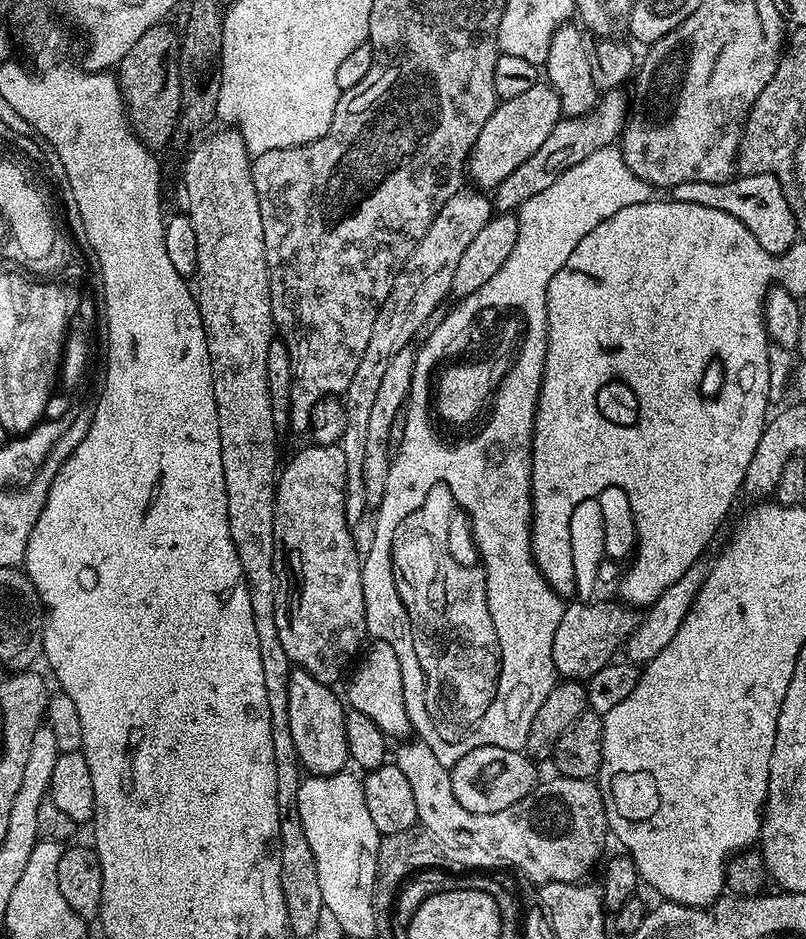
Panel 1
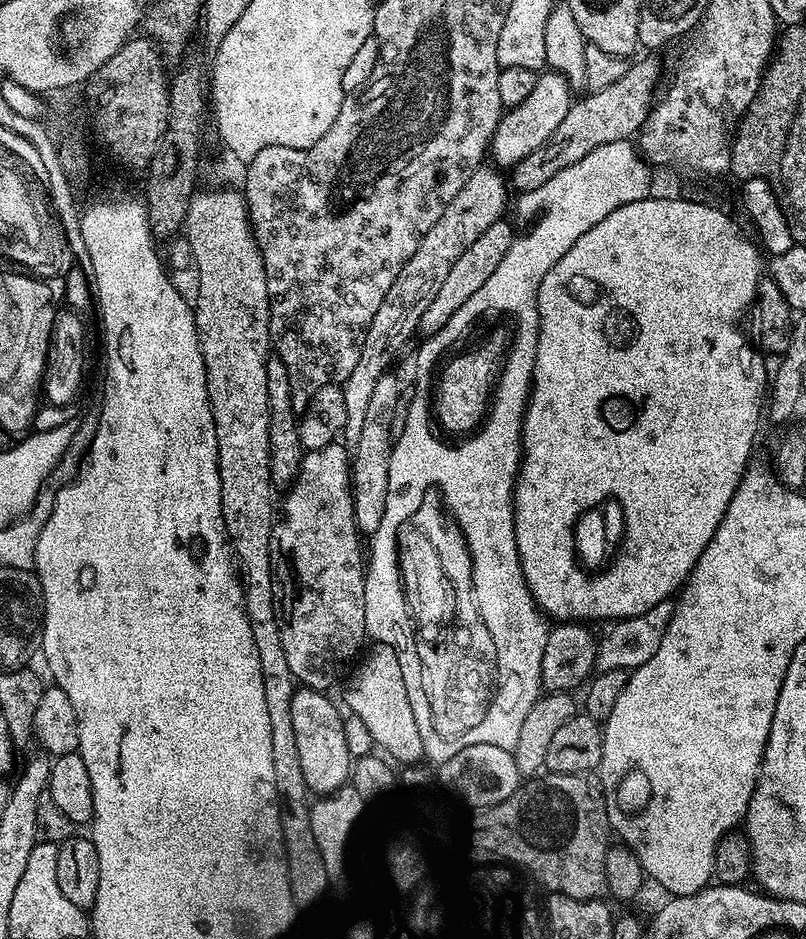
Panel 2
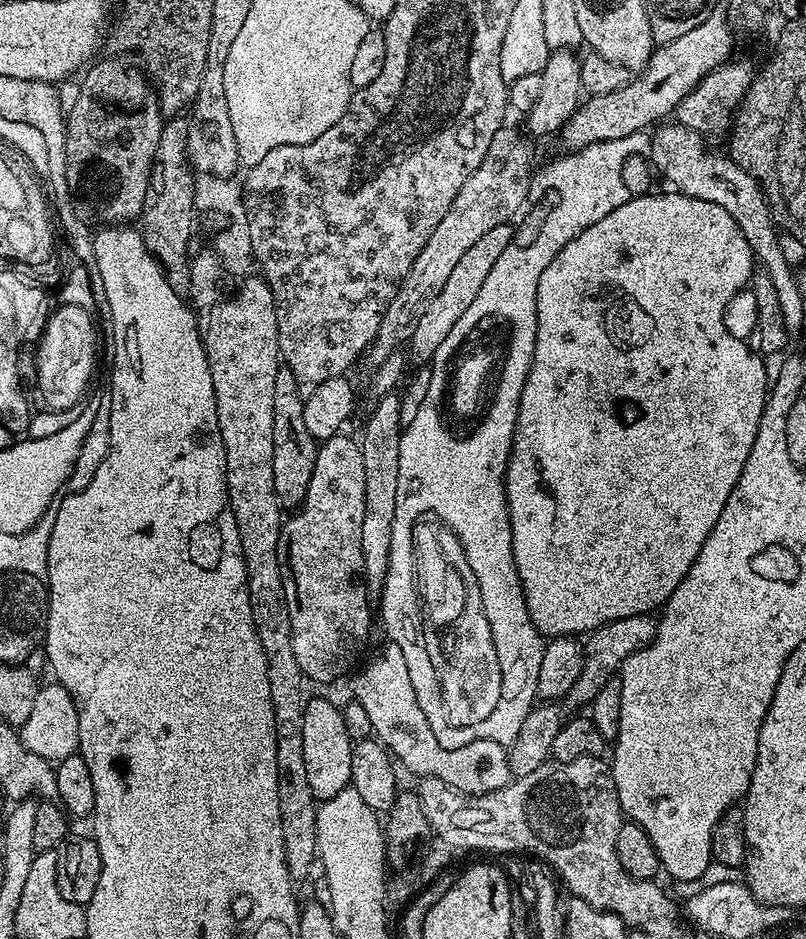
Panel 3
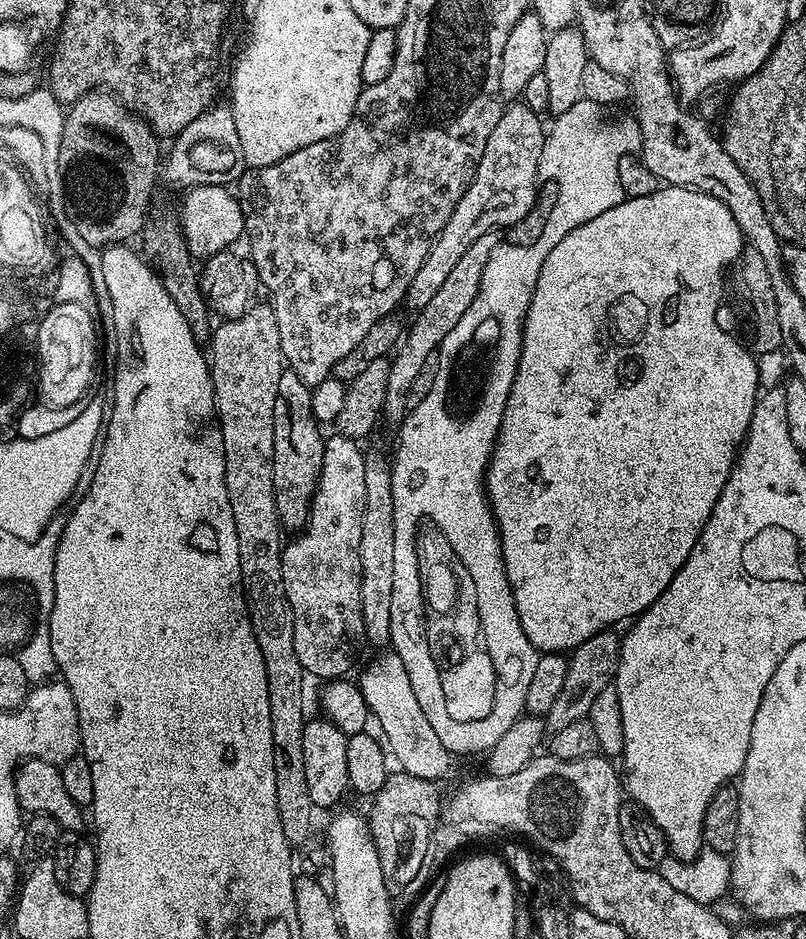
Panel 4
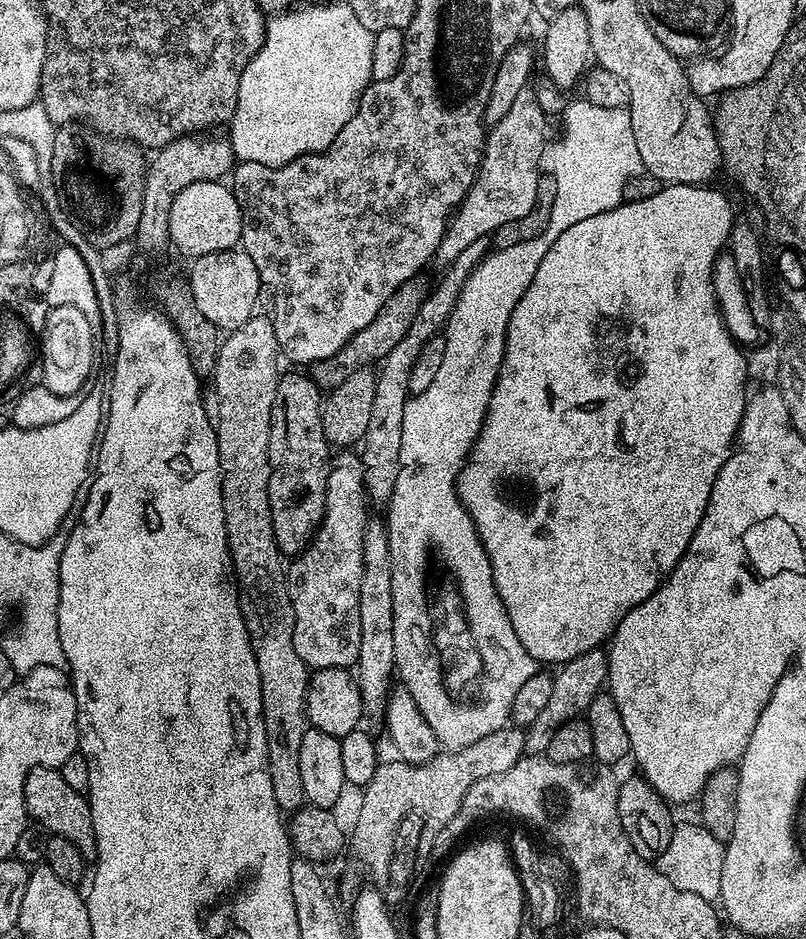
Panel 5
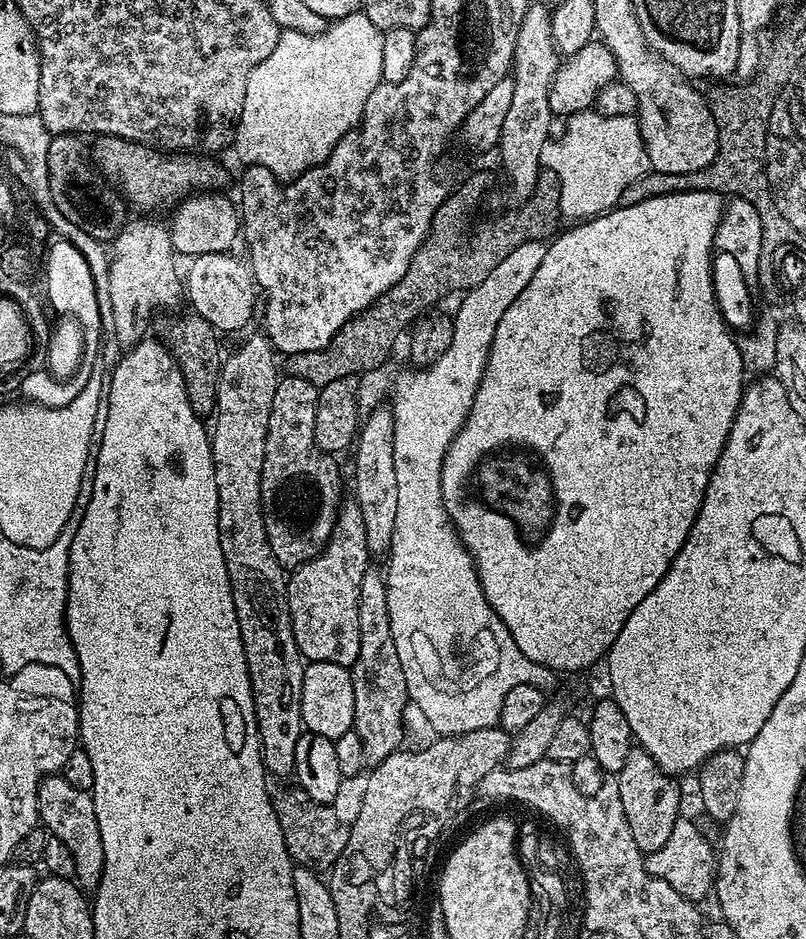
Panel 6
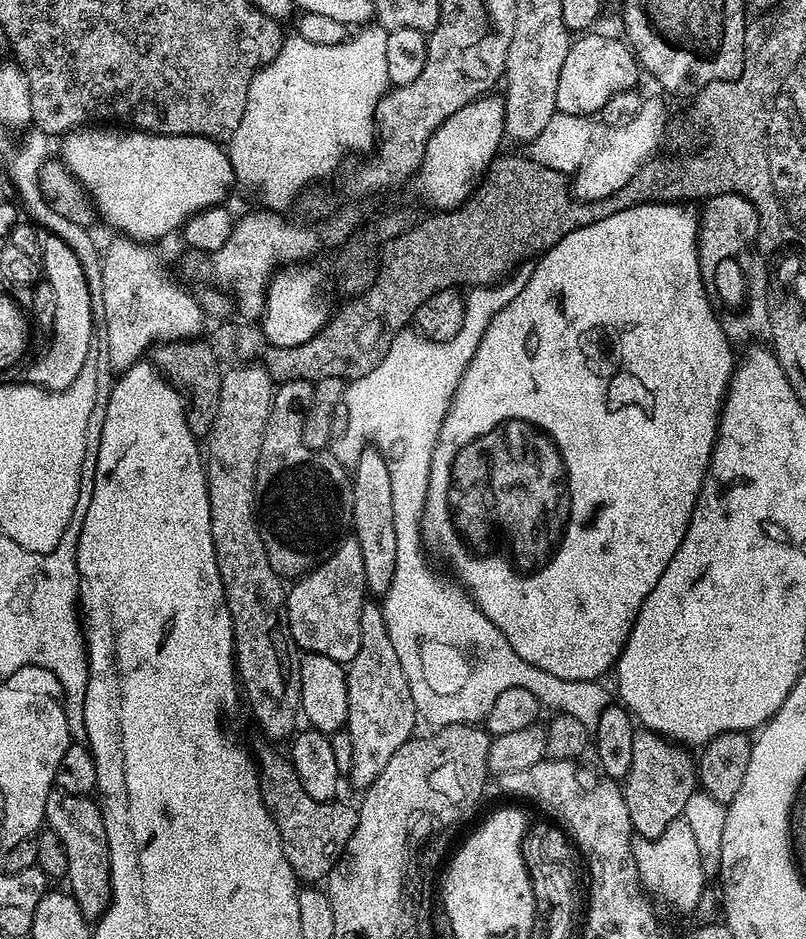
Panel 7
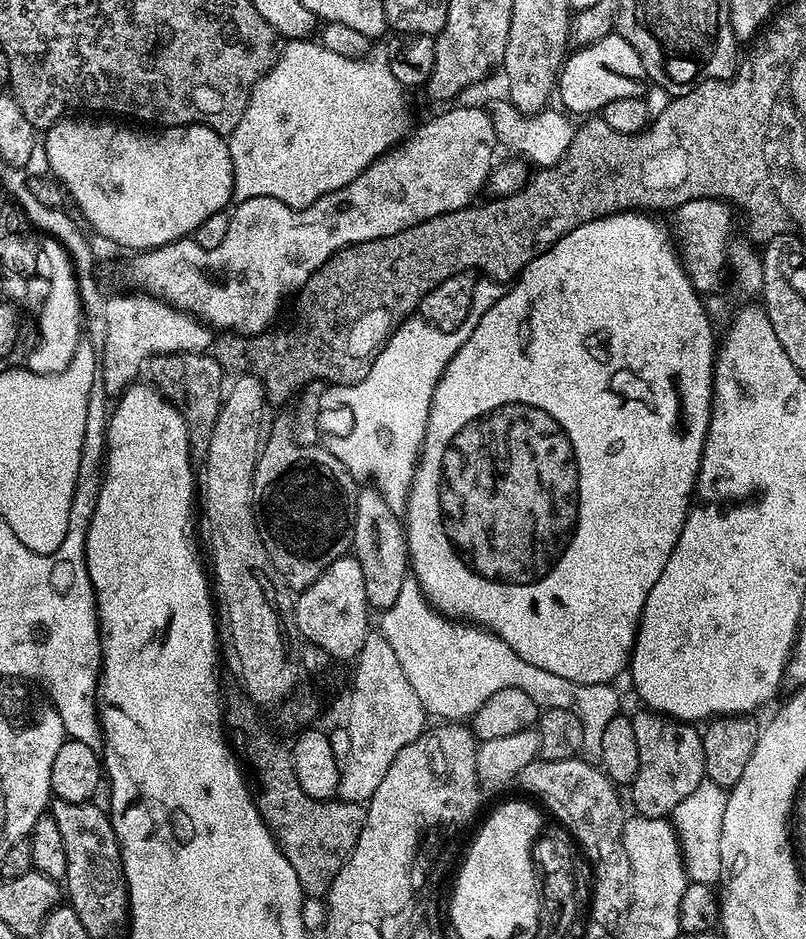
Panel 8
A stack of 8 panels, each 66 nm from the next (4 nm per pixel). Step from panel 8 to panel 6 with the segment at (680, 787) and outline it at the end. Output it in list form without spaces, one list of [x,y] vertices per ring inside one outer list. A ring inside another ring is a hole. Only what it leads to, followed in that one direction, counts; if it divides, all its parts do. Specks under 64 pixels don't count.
[[[639,746],[630,750],[626,766],[617,775],[618,794],[622,798],[622,810],[626,813],[626,822],[630,822],[630,834],[638,842],[640,851],[649,854],[666,846],[674,824],[682,816],[680,811],[680,788],[673,777],[662,772],[650,754]]]

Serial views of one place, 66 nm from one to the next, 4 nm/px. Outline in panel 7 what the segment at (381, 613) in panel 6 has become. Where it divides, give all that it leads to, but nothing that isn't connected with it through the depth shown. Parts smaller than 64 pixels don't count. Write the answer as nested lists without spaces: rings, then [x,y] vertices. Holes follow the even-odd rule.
[[[366,602],[362,606],[360,619],[360,645],[358,654],[354,654],[352,663],[347,665],[348,673],[348,722],[346,730],[354,742],[354,762],[350,779],[357,790],[369,788],[382,774],[386,762],[394,758],[394,750],[401,748],[406,741],[413,739],[417,731],[418,713],[414,706],[414,698],[410,694],[410,686],[406,682],[406,674],[402,674],[402,662],[398,662],[398,653],[394,650],[394,642],[390,642],[390,634],[386,630],[384,609],[379,603]]]

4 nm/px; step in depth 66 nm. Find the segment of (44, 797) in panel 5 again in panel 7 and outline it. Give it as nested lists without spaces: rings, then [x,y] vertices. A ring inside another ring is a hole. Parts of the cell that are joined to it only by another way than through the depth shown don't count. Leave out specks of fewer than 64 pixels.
[[[59,790],[52,791],[46,798],[44,818],[47,827],[62,842],[66,850],[68,874],[67,887],[78,902],[78,908],[90,922],[100,919],[112,900],[110,886],[110,846],[106,842],[106,826],[100,813],[99,803],[91,795],[79,796]]]

